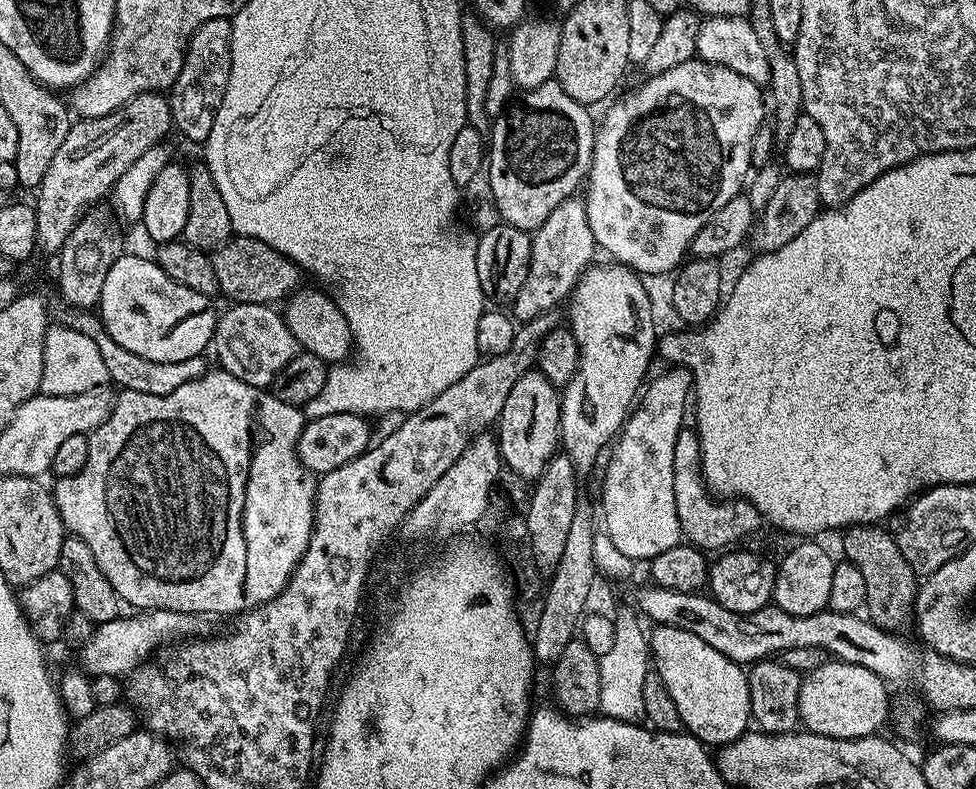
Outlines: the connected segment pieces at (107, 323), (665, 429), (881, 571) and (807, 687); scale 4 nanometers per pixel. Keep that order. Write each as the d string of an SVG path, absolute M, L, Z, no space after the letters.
M120 254L116 257L113 265L109 268L109 273L106 275L106 282L102 285L102 294L98 305L98 315L101 322L104 324L104 329L108 331L111 338L114 338L114 342L118 342L120 346L126 351L133 354L138 354L139 357L148 358L155 362L181 362L188 358L194 358L201 355L205 350L204 347L213 343L216 335L216 322L218 319L217 309L212 309L213 301L207 296L198 294L198 290L190 290L190 286L182 286L178 282L174 282L174 278L170 278L163 272L159 266L156 265L155 259L149 258L148 260L144 256L126 256L126 254Z
M673 365L668 372L647 383L637 406L629 413L620 434L611 447L610 460L602 482L602 526L614 546L633 562L650 562L658 554L681 543L683 534L674 503L674 445L684 427L684 412L694 388L692 371Z
M853 524L843 533L844 556L847 563L858 566L862 570L862 578L866 582L867 615L872 623L885 630L900 630L904 623L914 616L918 574L906 562L902 550L898 550L898 542L891 531L888 532L880 524Z
M829 659L828 663L818 666L818 670L807 673L801 679L800 693L798 694L798 710L800 724L807 731L819 736L853 740L863 736L874 736L881 731L880 727L890 720L890 693L889 685L885 684L874 670L866 670L866 666L854 666L845 660Z

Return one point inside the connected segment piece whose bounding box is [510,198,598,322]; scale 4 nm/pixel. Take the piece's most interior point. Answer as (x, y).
(562, 248)

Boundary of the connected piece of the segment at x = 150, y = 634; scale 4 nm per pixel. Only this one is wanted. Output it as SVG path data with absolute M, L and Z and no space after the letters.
M151 609L132 615L136 616L119 616L93 629L90 640L80 649L83 671L94 678L126 676L145 663L160 647L197 633L199 619L193 613Z

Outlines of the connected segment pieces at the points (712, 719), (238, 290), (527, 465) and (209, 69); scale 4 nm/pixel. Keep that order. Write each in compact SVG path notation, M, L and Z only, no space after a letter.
M655 625L648 637L651 667L666 682L666 690L670 690L670 698L674 698L674 706L678 706L678 714L682 718L687 735L695 736L705 746L723 746L734 742L749 731L752 720L750 706L750 686L747 671L734 663L726 654L718 654L714 646L702 642L702 638L690 634L690 630L678 630L674 626Z
M233 235L232 239L227 240L222 247L215 249L211 253L211 257L214 274L218 278L218 286L220 287L219 295L221 297L229 296L229 301L232 304L266 304L272 306L277 303L275 300L287 301L302 284L300 281L301 268L293 260L287 260L282 254L278 254L278 250L266 246L266 242L258 242L258 238Z
M539 369L514 382L496 423L497 444L505 467L525 482L534 482L559 449L561 395Z
M219 16L198 26L198 30L185 47L182 70L170 89L172 122L177 133L180 131L186 139L197 142L208 139L210 130L214 130L218 106L222 106L222 98L230 82L231 69L232 21Z

